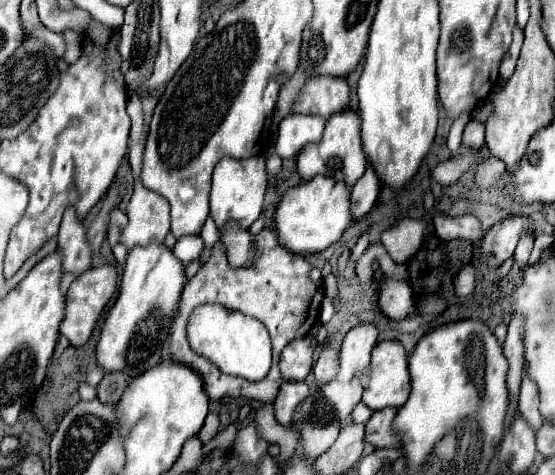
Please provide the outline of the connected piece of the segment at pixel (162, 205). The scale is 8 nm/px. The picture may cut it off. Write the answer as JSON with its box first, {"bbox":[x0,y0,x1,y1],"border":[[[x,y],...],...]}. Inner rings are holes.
{"bbox":[119,180,171,250],"border":[[[135,180],[135,192],[127,206],[129,222],[121,232],[119,242],[129,250],[139,244],[149,244],[151,240],[163,242],[171,228],[171,206],[169,202],[145,188],[139,180]]]}

